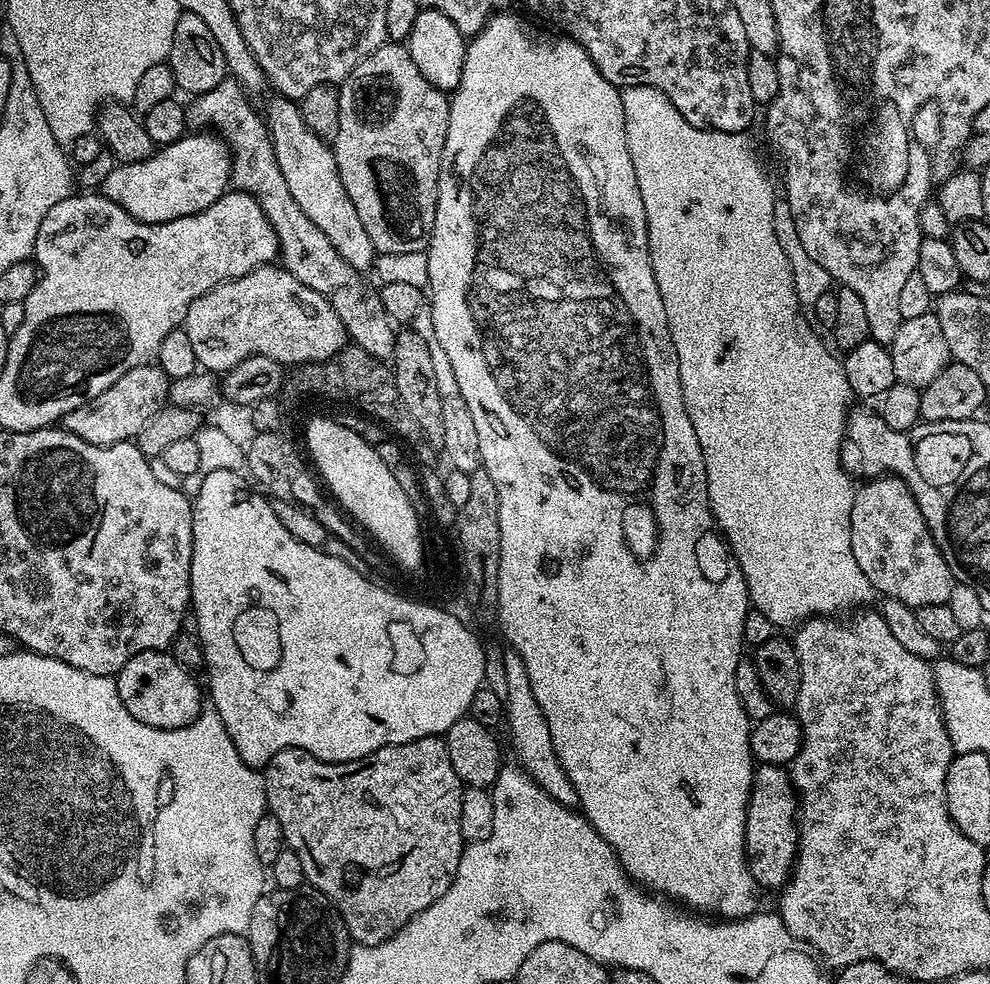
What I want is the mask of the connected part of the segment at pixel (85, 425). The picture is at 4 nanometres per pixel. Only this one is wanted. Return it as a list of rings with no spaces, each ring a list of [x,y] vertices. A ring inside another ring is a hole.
[[[155,362],[134,366],[134,370],[126,370],[126,374],[122,374],[114,386],[67,412],[62,426],[67,432],[73,432],[91,444],[117,444],[132,440],[139,437],[142,426],[146,426],[146,422],[169,403],[169,383],[168,375]]]

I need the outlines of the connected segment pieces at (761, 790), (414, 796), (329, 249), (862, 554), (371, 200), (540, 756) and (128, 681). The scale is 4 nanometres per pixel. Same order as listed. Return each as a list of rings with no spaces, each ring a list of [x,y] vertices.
[[[760,764],[752,773],[752,793],[748,799],[744,852],[748,856],[748,869],[761,889],[783,889],[792,873],[798,847],[798,797],[787,767],[779,764]]]
[[[427,736],[401,744],[387,744],[374,750],[366,758],[341,764],[327,764],[325,760],[314,758],[306,750],[287,748],[274,754],[274,758],[270,758],[270,762],[262,769],[262,775],[267,811],[274,818],[278,818],[284,831],[285,845],[292,848],[294,854],[298,854],[298,859],[302,861],[305,881],[332,903],[348,927],[349,937],[357,945],[369,948],[388,940],[403,924],[410,923],[419,912],[438,902],[438,898],[446,894],[446,890],[456,877],[458,862],[466,847],[466,842],[462,838],[462,794],[465,785],[461,784],[458,774],[454,774],[454,766],[450,766],[450,754],[440,736]]]
[[[225,78],[221,84],[214,86],[214,90],[202,93],[191,101],[192,105],[187,105],[188,123],[196,130],[211,129],[208,127],[213,124],[221,137],[232,135],[238,143],[244,144],[241,148],[231,149],[230,184],[235,191],[253,196],[258,206],[262,206],[276,235],[279,263],[287,272],[294,274],[298,282],[310,286],[310,290],[318,290],[318,294],[322,294],[322,298],[326,298],[326,302],[334,306],[347,339],[355,347],[366,350],[366,354],[379,360],[391,361],[397,329],[382,306],[379,291],[375,287],[372,289],[360,277],[363,275],[354,266],[350,266],[350,262],[346,262],[346,258],[342,258],[342,254],[338,254],[334,246],[330,246],[330,238],[326,238],[326,234],[322,234],[322,230],[318,230],[318,226],[314,226],[314,222],[310,222],[310,218],[302,214],[302,206],[294,202],[294,194],[290,194],[290,186],[286,186],[286,178],[282,178],[265,117],[256,113],[255,106],[248,98],[249,93],[243,85],[235,79]]]
[[[882,476],[869,479],[855,489],[850,510],[850,546],[854,550],[854,559],[862,566],[862,574],[872,583],[873,589],[881,597],[898,598],[906,606],[917,609],[922,606],[938,606],[948,603],[954,577],[946,558],[938,550],[930,530],[926,526],[926,518],[922,518],[922,510],[918,510],[918,502],[914,494],[906,486],[904,480],[897,476]]]
[[[386,42],[374,54],[370,54],[339,85],[340,113],[338,114],[338,138],[331,145],[338,162],[338,174],[342,178],[342,186],[346,186],[346,194],[350,194],[350,202],[354,202],[354,210],[358,210],[358,218],[362,218],[362,226],[366,226],[366,234],[370,234],[370,242],[377,253],[388,256],[412,256],[415,252],[423,253],[432,236],[432,227],[436,217],[436,199],[438,198],[438,178],[442,166],[442,150],[446,146],[446,130],[448,129],[449,97],[435,88],[426,78],[422,78],[422,70],[414,66],[414,58],[410,58],[407,47],[400,42]]]
[[[508,654],[504,660],[504,684],[508,687],[508,696],[506,692],[506,725],[512,731],[512,748],[516,751],[519,767],[528,773],[536,785],[546,794],[550,794],[550,798],[554,798],[556,803],[562,805],[563,808],[575,809],[580,803],[578,794],[574,790],[574,786],[566,778],[566,774],[562,770],[562,766],[558,762],[558,758],[554,754],[554,742],[550,742],[550,726],[546,722],[546,718],[542,714],[542,710],[538,706],[538,702],[534,698],[534,690],[530,686],[530,678],[526,674],[526,666],[522,662],[522,658],[515,654]]]
[[[161,650],[159,652],[143,652],[130,658],[130,662],[126,662],[126,666],[122,666],[115,681],[116,689],[126,706],[126,710],[130,710],[130,714],[134,714],[134,718],[138,718],[138,722],[146,722],[146,726],[154,726],[155,728],[179,730],[188,724],[193,724],[202,711],[202,705],[200,705],[202,688],[196,685],[196,680],[192,676],[195,675],[189,669],[180,665],[167,651]]]

